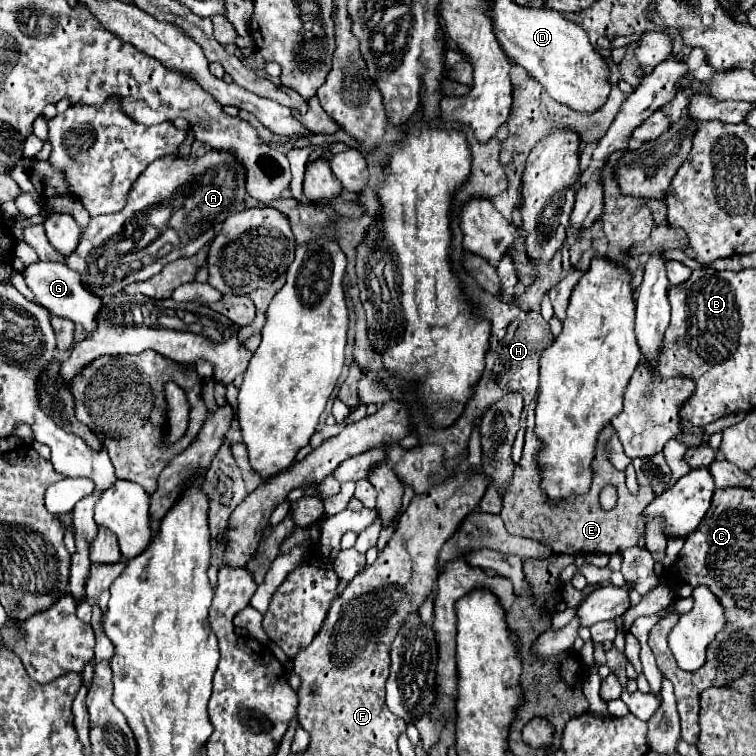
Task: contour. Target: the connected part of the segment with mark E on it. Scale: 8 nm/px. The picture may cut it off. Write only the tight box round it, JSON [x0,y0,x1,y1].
[501,403,655,555]

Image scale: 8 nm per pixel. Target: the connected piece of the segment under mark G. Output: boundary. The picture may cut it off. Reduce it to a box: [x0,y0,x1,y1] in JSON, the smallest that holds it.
[23,261,101,331]

